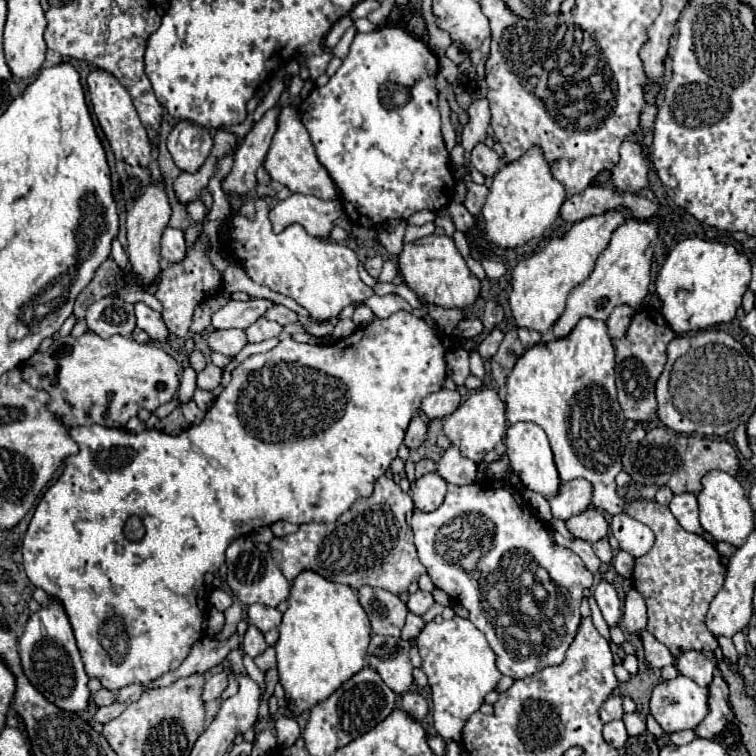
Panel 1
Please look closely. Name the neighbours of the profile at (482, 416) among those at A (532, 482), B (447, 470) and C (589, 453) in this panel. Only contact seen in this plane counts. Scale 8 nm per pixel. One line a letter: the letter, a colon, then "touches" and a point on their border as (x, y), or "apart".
A: touches (505, 434)
B: touches (462, 455)
C: touches (505, 413)

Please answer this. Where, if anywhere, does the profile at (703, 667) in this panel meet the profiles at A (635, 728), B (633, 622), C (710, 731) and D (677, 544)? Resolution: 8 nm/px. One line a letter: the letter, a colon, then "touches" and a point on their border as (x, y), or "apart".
A: apart
B: apart
C: touches (712, 679)
D: touches (698, 652)

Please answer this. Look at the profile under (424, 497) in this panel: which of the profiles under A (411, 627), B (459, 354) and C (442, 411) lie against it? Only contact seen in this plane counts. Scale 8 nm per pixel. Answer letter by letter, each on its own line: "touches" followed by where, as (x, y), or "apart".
A: apart
B: apart
C: apart

